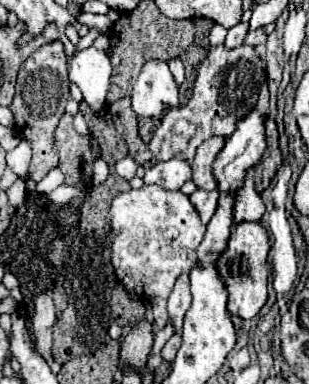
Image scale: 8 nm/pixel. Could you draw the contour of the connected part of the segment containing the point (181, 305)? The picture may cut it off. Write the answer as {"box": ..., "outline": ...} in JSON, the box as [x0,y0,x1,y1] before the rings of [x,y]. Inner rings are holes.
{"box":[168,274,190,334],"outline":[[[180,274],[178,280],[176,280],[176,286],[168,298],[168,316],[176,328],[176,332],[180,334],[182,332],[182,320],[184,320],[184,314],[186,310],[190,308],[190,282],[188,282],[188,274]]]}

